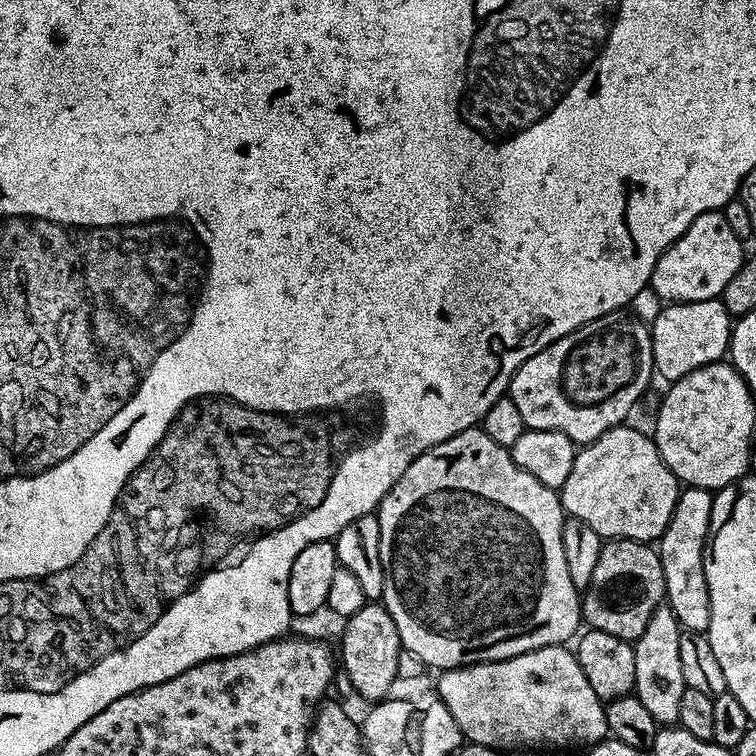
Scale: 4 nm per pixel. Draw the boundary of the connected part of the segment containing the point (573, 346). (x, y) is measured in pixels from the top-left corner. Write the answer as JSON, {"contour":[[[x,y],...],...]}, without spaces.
{"contour":[[[621,310],[606,314],[594,322],[586,322],[586,326],[558,338],[558,342],[534,354],[534,358],[522,362],[508,383],[506,395],[512,399],[514,406],[518,406],[525,428],[558,430],[576,445],[583,446],[602,438],[606,430],[621,427],[630,406],[650,388],[653,383],[651,380],[654,380],[654,369],[649,325],[637,316]]]}

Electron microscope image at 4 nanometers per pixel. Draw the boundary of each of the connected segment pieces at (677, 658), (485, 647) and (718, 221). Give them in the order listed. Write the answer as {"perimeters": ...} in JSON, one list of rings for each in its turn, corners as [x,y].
{"perimeters":[[[[661,606],[650,614],[646,630],[634,642],[634,694],[654,714],[657,725],[672,726],[678,718],[678,701],[686,687],[682,678],[682,650],[680,633],[682,629],[671,608]]],[[[483,427],[462,430],[454,434],[454,438],[446,438],[446,442],[438,442],[438,446],[414,458],[414,462],[410,462],[402,478],[398,478],[398,482],[394,482],[392,489],[380,499],[380,507],[374,514],[378,518],[380,531],[378,554],[382,554],[384,575],[382,603],[390,618],[394,618],[394,626],[398,626],[401,649],[416,655],[429,669],[467,668],[474,664],[514,658],[518,654],[526,654],[530,650],[546,646],[555,644],[564,646],[569,643],[568,639],[571,641],[581,631],[582,596],[574,586],[574,582],[570,582],[570,570],[566,566],[566,550],[562,546],[566,513],[564,507],[560,505],[559,491],[550,486],[542,486],[538,478],[526,474],[526,470],[522,470],[514,462],[511,451],[498,446],[494,438],[485,434]]],[[[723,211],[704,212],[660,255],[652,271],[650,287],[664,302],[689,304],[723,297],[730,278],[744,265],[744,247],[738,234],[730,230]]]]}

